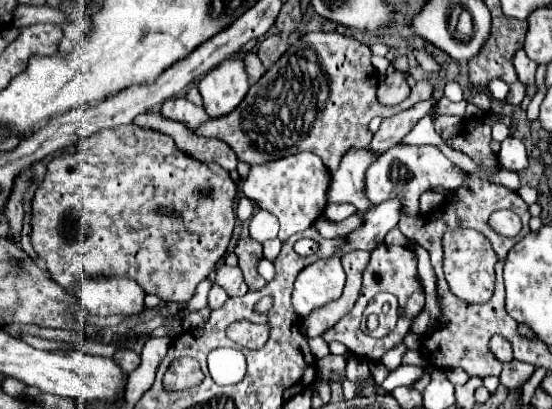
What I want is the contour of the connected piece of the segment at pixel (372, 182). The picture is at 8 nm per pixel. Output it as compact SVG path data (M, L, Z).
M398 143L392 149L384 151L366 171L366 193L368 199L378 205L386 199L398 197L404 203L406 215L418 215L418 197L430 187L456 189L462 185L464 175L460 169L446 159L436 145L406 145Z

